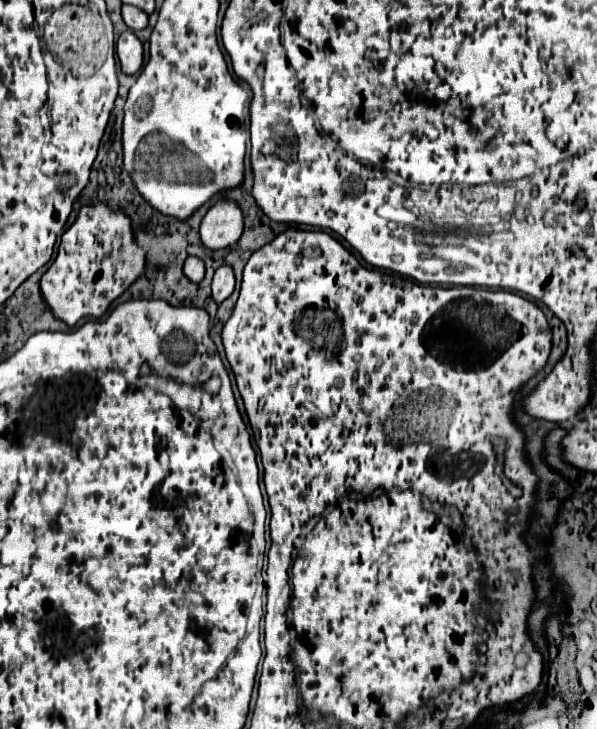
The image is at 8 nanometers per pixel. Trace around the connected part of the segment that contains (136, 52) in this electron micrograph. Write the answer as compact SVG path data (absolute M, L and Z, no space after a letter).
M124 32L120 34L118 42L116 42L116 54L122 66L124 74L136 74L142 66L142 44L140 40L134 36L134 32Z

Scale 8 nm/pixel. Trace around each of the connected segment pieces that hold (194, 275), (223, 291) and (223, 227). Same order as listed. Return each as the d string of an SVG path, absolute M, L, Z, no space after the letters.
M192 256L186 258L186 262L184 262L184 276L190 282L198 284L204 278L204 262L200 258L192 258Z
M222 266L216 270L212 280L212 300L222 304L234 292L234 274L230 266Z
M232 200L214 204L202 220L200 240L210 250L222 250L238 242L244 228L242 210Z

